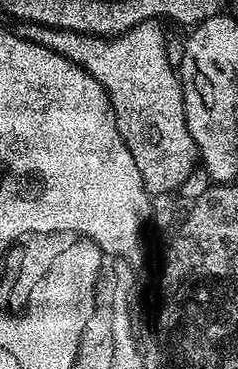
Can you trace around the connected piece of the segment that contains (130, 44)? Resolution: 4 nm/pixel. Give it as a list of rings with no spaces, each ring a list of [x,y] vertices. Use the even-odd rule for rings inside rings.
[[[148,20],[129,28],[123,34],[110,38],[101,38],[93,34],[78,34],[76,30],[51,29],[36,22],[20,22],[18,34],[33,44],[42,44],[49,52],[57,52],[73,64],[77,64],[97,84],[105,88],[111,101],[111,107],[117,120],[117,128],[121,140],[125,140],[125,148],[133,152],[133,160],[137,164],[137,172],[141,172],[141,180],[145,184],[148,195],[170,194],[178,191],[178,186],[187,182],[187,177],[197,170],[197,151],[195,141],[185,120],[185,104],[183,103],[183,84],[179,80],[173,58],[167,55],[167,42],[163,39],[163,30],[158,21]]]

